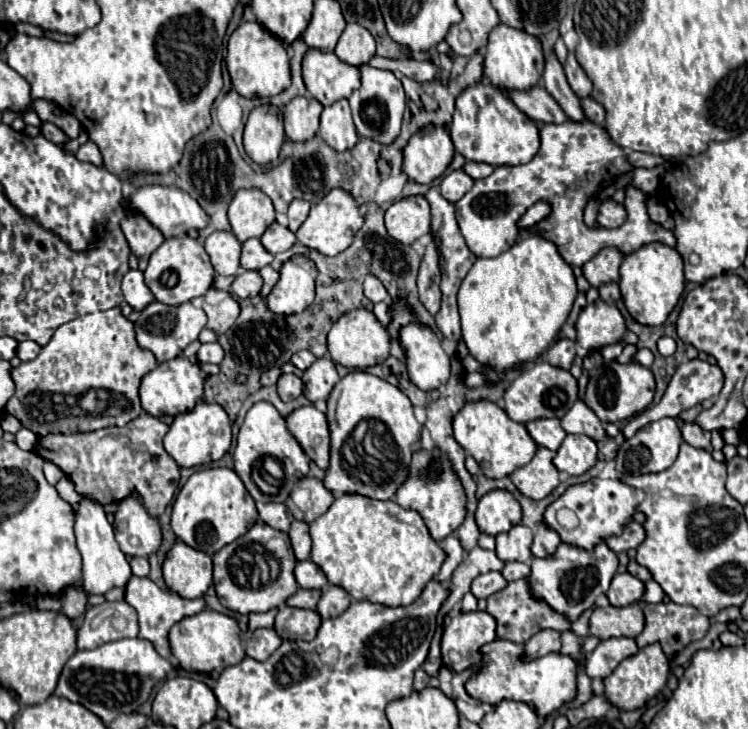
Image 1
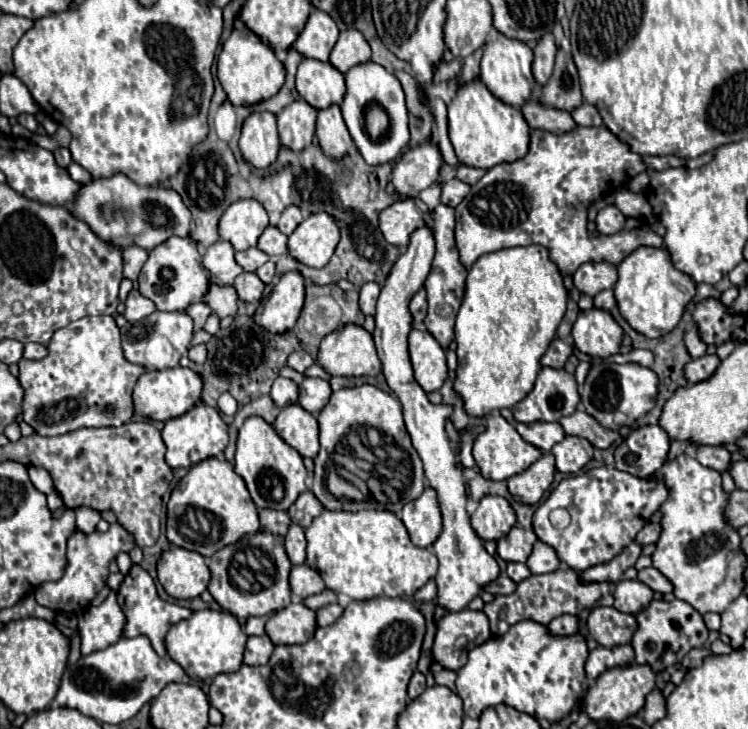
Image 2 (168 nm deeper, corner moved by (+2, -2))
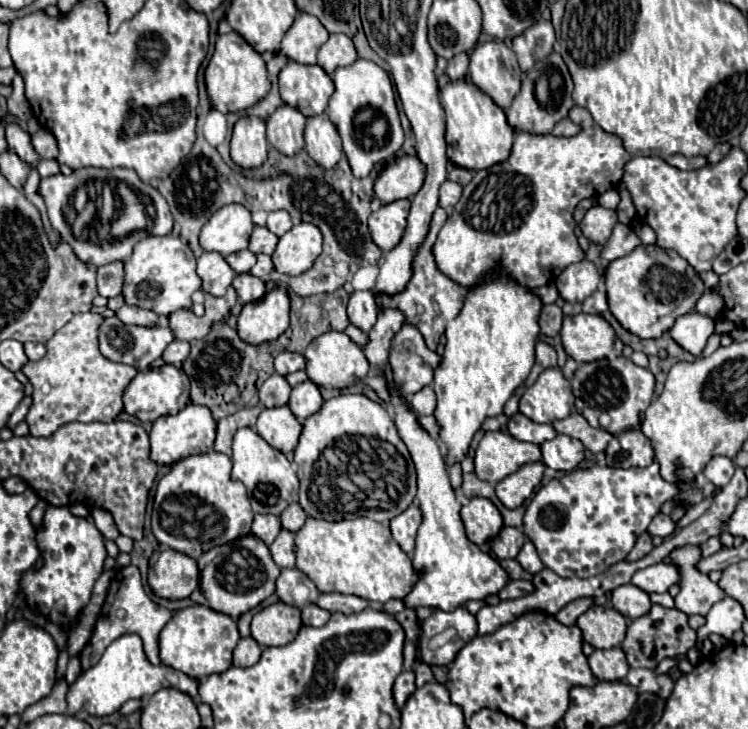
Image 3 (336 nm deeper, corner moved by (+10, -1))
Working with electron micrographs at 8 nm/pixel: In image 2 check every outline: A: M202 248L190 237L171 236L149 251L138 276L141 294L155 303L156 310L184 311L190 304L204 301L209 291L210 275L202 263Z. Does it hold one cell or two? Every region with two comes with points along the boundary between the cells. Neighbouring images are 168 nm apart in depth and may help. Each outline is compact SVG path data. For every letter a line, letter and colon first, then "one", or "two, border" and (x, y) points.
A: one

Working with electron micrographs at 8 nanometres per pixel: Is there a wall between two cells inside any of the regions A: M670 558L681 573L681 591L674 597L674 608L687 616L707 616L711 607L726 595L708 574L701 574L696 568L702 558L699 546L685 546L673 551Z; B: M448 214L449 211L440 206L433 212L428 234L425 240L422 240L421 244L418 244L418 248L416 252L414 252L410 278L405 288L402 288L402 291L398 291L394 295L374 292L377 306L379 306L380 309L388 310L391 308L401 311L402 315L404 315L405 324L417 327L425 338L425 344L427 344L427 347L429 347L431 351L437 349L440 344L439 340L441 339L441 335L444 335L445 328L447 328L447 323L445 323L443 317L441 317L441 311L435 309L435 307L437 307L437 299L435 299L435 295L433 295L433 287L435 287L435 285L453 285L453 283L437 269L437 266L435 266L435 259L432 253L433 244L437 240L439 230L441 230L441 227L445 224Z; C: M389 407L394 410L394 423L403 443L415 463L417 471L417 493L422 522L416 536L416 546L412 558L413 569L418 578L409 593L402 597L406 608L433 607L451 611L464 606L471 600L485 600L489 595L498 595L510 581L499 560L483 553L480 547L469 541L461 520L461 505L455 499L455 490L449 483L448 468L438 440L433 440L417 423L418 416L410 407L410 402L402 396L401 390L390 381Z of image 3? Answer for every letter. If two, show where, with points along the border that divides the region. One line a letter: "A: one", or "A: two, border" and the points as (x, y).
A: one
B: one
C: one

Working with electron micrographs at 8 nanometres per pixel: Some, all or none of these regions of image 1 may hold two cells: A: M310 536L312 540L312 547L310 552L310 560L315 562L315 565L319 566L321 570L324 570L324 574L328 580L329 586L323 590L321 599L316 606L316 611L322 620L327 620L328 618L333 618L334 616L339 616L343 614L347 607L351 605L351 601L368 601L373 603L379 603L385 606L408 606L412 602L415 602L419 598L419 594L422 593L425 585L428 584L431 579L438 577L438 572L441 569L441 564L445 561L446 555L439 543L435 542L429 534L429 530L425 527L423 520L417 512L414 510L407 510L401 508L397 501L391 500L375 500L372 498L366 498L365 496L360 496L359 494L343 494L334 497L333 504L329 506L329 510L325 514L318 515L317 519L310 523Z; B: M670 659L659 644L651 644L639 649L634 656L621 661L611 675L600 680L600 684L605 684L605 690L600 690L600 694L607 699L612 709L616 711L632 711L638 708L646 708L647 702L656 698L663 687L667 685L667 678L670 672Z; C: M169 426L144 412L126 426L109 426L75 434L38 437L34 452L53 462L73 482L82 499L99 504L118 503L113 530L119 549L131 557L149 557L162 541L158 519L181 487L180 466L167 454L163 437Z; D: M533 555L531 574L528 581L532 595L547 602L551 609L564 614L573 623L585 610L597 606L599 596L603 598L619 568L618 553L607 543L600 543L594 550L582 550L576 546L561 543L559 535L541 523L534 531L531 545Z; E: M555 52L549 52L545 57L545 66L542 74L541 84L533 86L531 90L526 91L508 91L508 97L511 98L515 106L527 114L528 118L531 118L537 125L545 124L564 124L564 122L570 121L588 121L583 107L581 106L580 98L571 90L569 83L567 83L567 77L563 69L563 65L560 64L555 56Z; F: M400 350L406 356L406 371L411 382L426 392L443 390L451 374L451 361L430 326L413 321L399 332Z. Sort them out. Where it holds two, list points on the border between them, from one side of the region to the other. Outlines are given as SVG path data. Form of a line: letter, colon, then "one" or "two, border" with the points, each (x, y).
A: two, border (329, 585), (340, 586), (353, 599)
B: one
C: two, border (117, 502), (128, 495), (134, 495), (142, 503), (144, 509), (157, 519)
D: two, border (560, 542), (554, 552), (547, 557), (534, 557)
E: two, border (541, 83), (554, 101), (569, 119)
F: one

